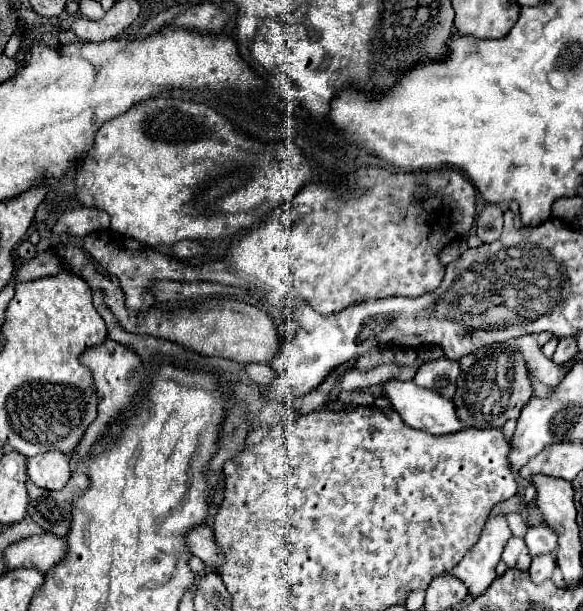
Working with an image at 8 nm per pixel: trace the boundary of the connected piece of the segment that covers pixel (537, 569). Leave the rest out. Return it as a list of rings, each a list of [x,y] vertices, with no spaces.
[[[543,554],[543,556],[533,558],[531,568],[529,568],[529,576],[535,582],[543,582],[543,580],[547,580],[551,576],[553,568],[555,568],[555,558],[551,554]]]

